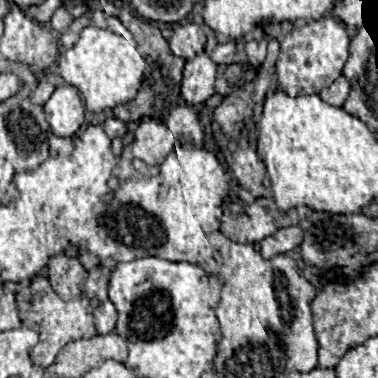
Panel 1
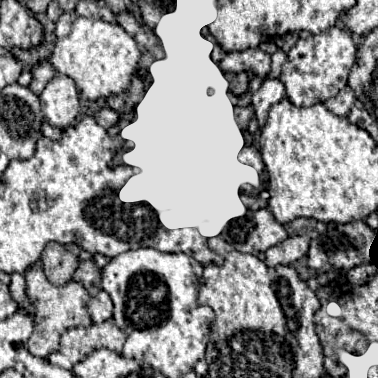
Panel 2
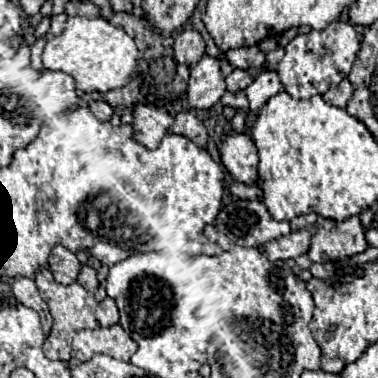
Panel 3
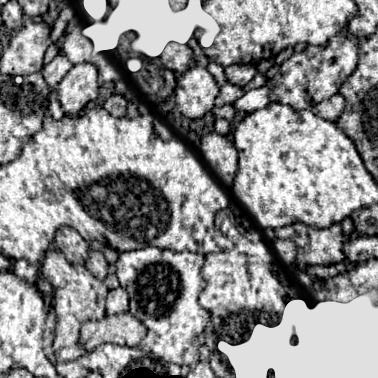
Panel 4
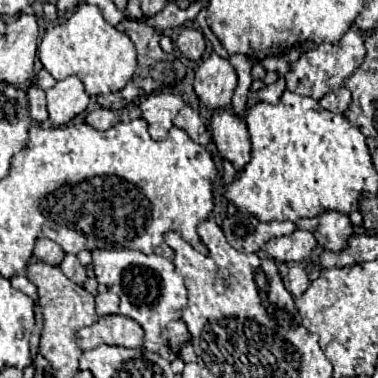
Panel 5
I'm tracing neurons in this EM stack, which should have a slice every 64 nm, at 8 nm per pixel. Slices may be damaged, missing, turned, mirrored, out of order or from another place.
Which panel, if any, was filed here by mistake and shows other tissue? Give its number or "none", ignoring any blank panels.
none

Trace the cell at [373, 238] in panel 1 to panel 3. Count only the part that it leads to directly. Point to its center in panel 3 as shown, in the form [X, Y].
[330, 240]

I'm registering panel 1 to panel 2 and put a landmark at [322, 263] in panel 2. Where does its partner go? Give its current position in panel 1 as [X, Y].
[317, 253]

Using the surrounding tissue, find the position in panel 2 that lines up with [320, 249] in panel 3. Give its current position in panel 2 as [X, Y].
[322, 253]

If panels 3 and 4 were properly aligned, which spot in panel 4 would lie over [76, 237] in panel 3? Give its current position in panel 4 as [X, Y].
[89, 222]

